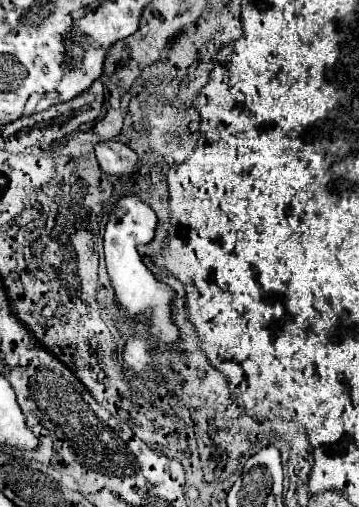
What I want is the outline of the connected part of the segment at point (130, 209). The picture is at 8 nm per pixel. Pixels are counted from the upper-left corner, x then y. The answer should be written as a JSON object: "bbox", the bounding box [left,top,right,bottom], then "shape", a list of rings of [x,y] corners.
{"bbox":[104,192,178,346],"shape":[[[126,192],[112,208],[110,218],[106,222],[104,230],[104,252],[106,252],[106,266],[108,274],[116,292],[116,300],[122,304],[124,310],[130,314],[144,314],[148,318],[148,330],[158,340],[156,346],[178,344],[178,328],[172,324],[170,310],[172,310],[172,298],[174,290],[166,286],[164,282],[158,282],[148,268],[142,264],[142,258],[136,250],[138,244],[148,244],[154,238],[154,228],[158,224],[156,212],[146,204],[146,200],[138,198],[134,192]]]}

